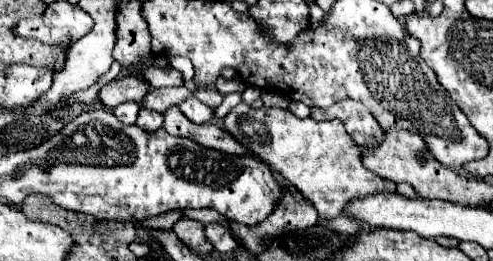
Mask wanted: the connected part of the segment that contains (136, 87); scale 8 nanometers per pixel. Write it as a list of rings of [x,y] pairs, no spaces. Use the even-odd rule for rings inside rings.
[[[128,75],[128,77],[114,79],[114,81],[106,83],[100,89],[98,99],[102,101],[104,107],[114,109],[114,107],[118,107],[120,103],[126,103],[126,101],[140,103],[142,97],[148,93],[148,89],[150,89],[150,85],[144,79],[136,79],[134,75]]]

